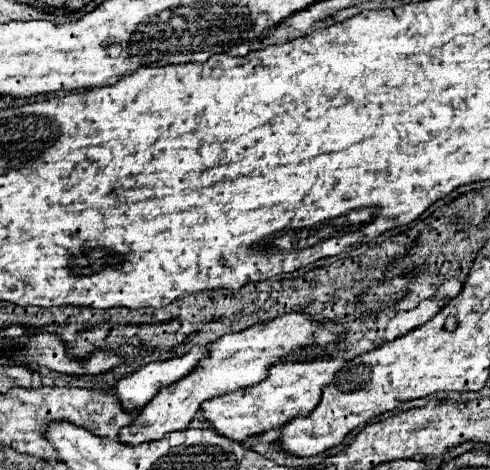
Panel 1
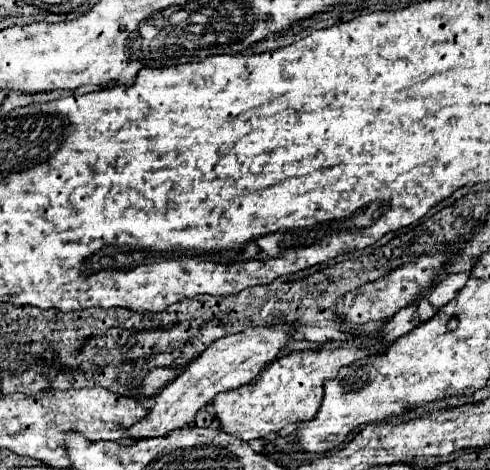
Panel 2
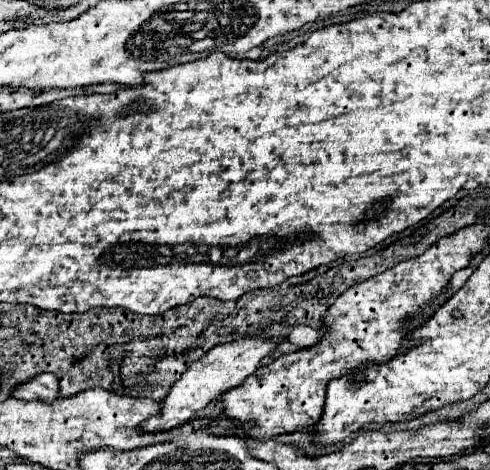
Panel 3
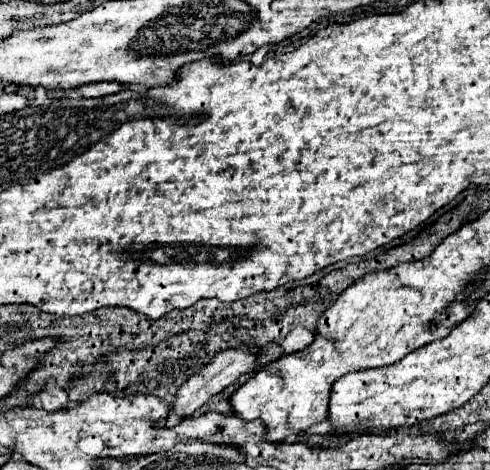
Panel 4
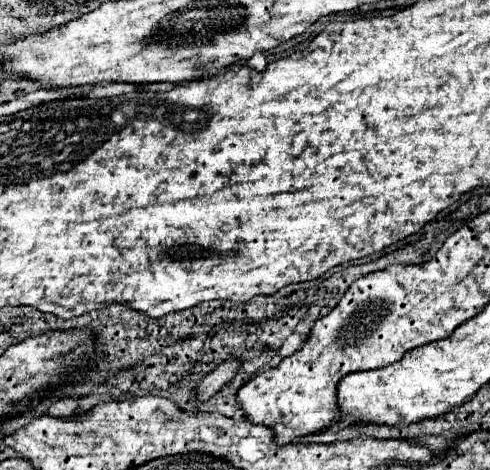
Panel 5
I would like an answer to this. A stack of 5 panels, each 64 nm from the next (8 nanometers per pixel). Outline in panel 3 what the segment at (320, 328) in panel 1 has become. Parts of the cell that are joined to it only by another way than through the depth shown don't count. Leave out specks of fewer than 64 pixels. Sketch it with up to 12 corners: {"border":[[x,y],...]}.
{"border":[[274,342],[214,346],[170,388],[146,432],[182,426],[240,386]]}

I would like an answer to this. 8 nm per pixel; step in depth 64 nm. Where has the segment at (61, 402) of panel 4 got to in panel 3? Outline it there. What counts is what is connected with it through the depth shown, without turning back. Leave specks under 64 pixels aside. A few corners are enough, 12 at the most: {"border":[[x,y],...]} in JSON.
{"border":[[40,374],[18,386],[12,396],[22,400],[60,398],[58,378]]}

